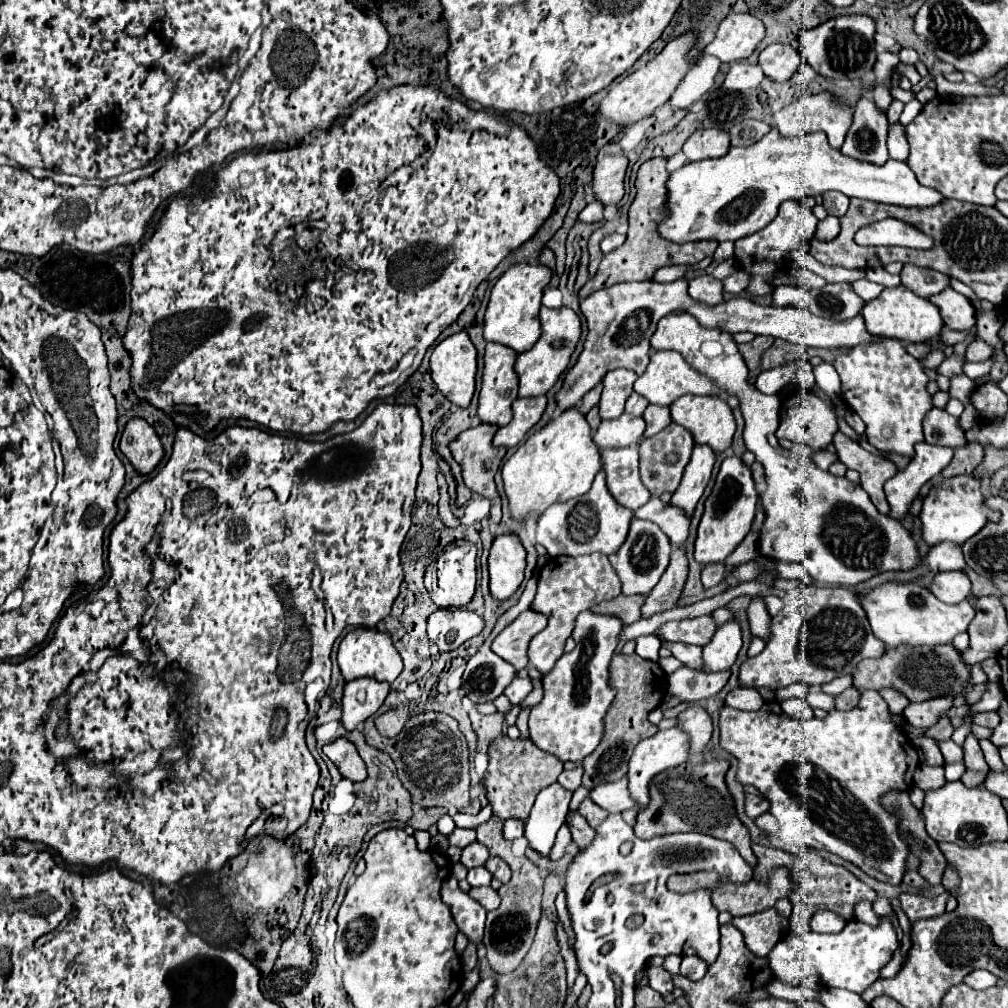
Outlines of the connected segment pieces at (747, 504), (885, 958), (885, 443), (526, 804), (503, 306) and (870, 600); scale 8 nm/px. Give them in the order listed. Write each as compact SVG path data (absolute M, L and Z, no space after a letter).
M736 456L726 458L720 466L714 488L704 504L704 514L702 514L702 520L698 526L694 558L700 566L724 562L726 556L736 550L736 546L750 532L750 524L752 524L754 512L756 512L756 502L758 502L758 494L754 490L750 468Z
M880 916L876 926L850 920L838 934L808 932L802 936L782 938L768 954L768 960L774 976L786 986L800 986L806 976L818 976L826 988L864 992L878 978L878 972L892 960L898 946L900 942L892 920L888 916Z
M886 340L884 344L860 344L858 348L852 348L850 352L842 354L834 362L840 380L842 380L842 398L852 408L862 422L866 424L866 438L872 446L884 450L884 452L896 452L900 456L914 456L914 444L924 440L922 434L922 418L932 408L932 396L926 392L928 376L924 374L922 366L916 358L912 358L900 340Z
M506 734L492 740L488 754L490 754L490 764L484 774L484 786L486 786L488 800L494 806L494 812L502 820L506 818L526 820L538 792L550 786L552 782L556 782L556 778L560 776L562 762L554 754L536 748L532 740L526 740L526 738L512 740Z
M520 262L510 266L494 284L484 316L484 338L486 342L498 342L510 346L516 352L524 352L536 344L540 338L540 322L538 310L542 292L552 278L552 270L544 264L528 264Z
M882 584L872 592L868 592L862 598L862 604L868 614L874 636L884 640L888 648L900 644L912 644L912 646L948 644L954 640L954 636L966 632L968 624L976 616L976 610L968 600L950 606L938 600L930 590L920 588L916 584Z

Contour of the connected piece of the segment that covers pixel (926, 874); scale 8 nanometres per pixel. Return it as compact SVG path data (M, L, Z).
M886 792L882 796L884 808L898 818L898 834L908 844L910 852L920 858L920 876L930 884L940 884L946 858L924 828L920 810L910 802L908 792Z

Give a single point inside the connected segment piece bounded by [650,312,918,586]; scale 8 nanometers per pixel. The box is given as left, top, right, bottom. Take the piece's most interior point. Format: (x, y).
(827, 523)

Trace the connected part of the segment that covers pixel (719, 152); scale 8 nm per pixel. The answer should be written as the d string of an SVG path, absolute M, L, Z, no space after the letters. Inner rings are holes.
M710 128L694 132L686 140L682 152L688 156L690 162L694 162L704 158L720 158L728 152L728 148L730 148L730 134L722 128Z

